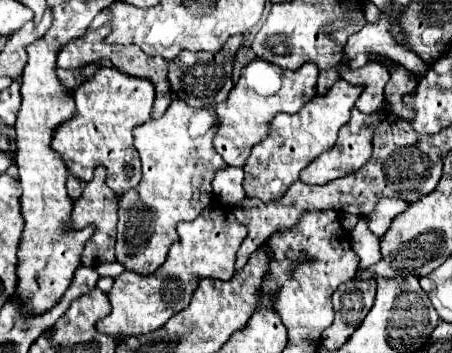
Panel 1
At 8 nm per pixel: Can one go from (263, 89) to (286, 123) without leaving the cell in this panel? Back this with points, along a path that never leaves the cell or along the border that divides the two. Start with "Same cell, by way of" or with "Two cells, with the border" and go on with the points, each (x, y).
Two cells, with the border (254, 146), (266, 140), (271, 130), (271, 123), (273, 123), (273, 119), (279, 113), (295, 114), (315, 97)

